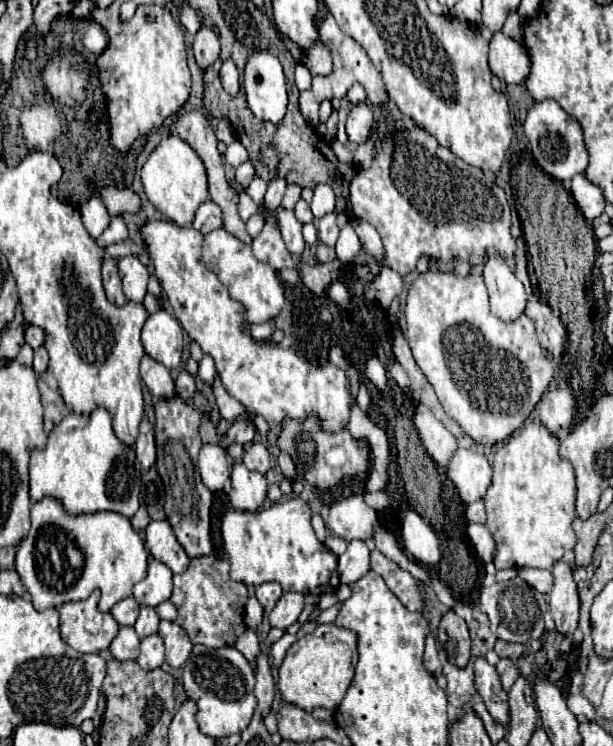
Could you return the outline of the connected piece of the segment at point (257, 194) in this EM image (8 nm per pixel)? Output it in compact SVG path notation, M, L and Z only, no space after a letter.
M255 176L255 178L253 178L253 182L251 182L251 184L249 184L249 188L247 188L247 194L255 200L255 204L261 204L261 200L263 200L265 192L267 192L267 182L265 182L263 178Z

